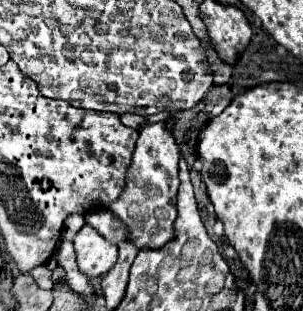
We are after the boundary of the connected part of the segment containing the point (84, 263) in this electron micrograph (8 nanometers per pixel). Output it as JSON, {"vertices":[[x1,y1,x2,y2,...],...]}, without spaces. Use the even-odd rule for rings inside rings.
{"vertices":[[85,224,77,232,73,242,75,242,79,270,89,278,107,274,107,270,115,264,115,254,117,254,115,244,107,242,93,226]]}

